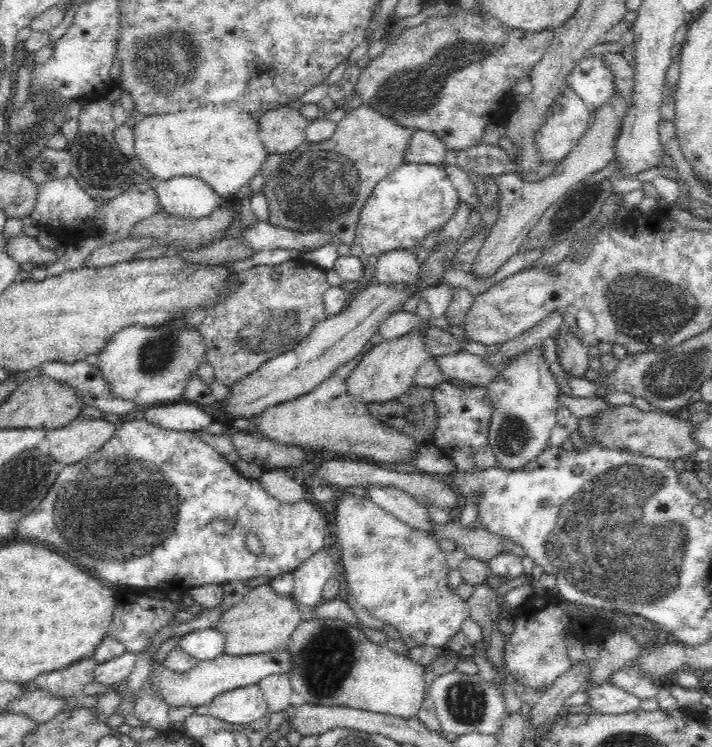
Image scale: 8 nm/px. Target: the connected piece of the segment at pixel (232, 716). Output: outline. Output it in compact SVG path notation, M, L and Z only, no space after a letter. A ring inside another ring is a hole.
M258 685L224 692L208 706L212 716L231 725L250 725L268 714L265 697Z

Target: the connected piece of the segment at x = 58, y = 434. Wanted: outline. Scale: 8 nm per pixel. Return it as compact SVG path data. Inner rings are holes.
M76 417L60 428L47 430L45 445L56 462L66 466L83 461L112 438L118 424L113 418Z

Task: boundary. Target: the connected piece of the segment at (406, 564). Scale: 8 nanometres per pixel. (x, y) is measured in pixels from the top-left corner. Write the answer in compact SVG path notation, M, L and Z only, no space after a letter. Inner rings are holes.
M346 493L340 502L336 504L336 540L339 541L341 546L341 554L340 554L340 565L342 566L342 570L344 571L345 580L347 581L348 591L354 596L358 605L362 608L366 608L368 612L374 618L378 618L378 620L382 620L385 624L392 624L394 628L396 628L400 633L406 633L412 640L415 640L417 644L420 645L428 645L431 647L438 647L446 649L446 642L448 642L448 638L454 636L460 628L462 628L462 623L466 618L470 616L469 604L466 600L464 600L456 590L450 589L448 572L450 572L451 568L448 567L448 562L446 561L446 553L442 551L439 547L438 540L433 536L430 536L424 532L420 532L409 525L407 525L404 521L398 520L393 514L386 512L383 508L376 506L367 496L359 497L358 495L353 495L352 493Z

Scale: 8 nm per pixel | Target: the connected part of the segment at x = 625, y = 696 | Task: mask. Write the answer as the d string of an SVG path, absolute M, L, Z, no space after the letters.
M608 682L594 686L586 694L589 699L586 705L590 705L594 713L624 714L641 708L642 701L638 696L629 694Z

